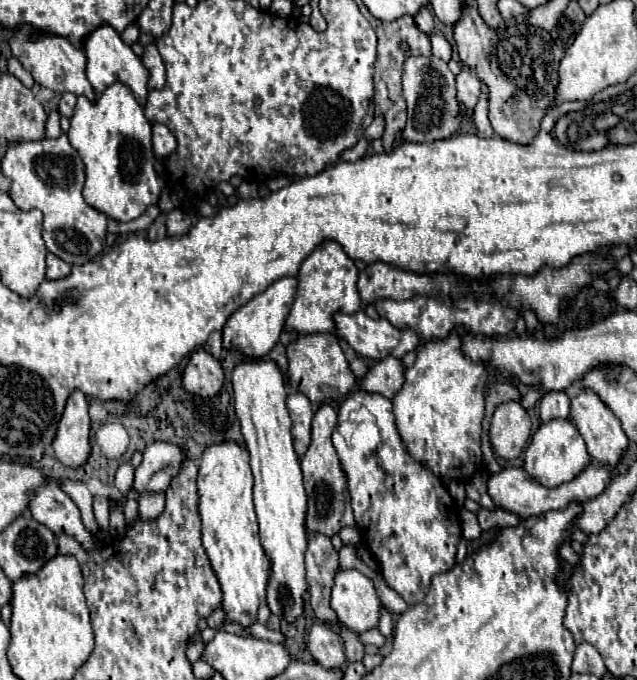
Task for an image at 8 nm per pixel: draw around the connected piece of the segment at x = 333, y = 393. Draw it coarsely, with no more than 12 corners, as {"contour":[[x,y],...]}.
{"contour":[[300,335],[288,377],[312,403],[344,399],[356,377],[336,335]]}

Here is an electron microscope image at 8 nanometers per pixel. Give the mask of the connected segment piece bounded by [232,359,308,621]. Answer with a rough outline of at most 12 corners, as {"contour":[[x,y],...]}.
{"contour":[[274,361],[232,373],[268,607],[302,613],[306,493]]}

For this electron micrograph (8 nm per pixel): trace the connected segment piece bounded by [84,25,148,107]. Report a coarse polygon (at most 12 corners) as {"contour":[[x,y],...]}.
{"contour":[[104,25],[84,41],[86,73],[100,95],[124,83],[140,107],[148,69]]}

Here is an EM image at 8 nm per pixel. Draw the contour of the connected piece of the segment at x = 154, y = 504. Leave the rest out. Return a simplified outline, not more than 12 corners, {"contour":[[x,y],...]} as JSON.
{"contour":[[142,493],[138,513],[154,519],[164,509],[164,493]]}

